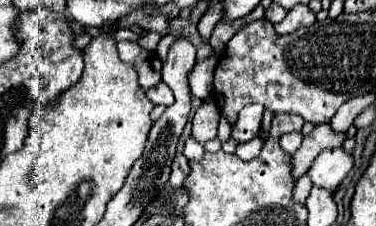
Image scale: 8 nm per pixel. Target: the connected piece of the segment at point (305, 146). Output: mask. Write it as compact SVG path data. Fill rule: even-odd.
M329 123L327 125L315 125L315 129L309 135L305 135L301 147L293 155L293 177L299 179L323 149L341 147L345 137L347 137L345 133L333 133Z

